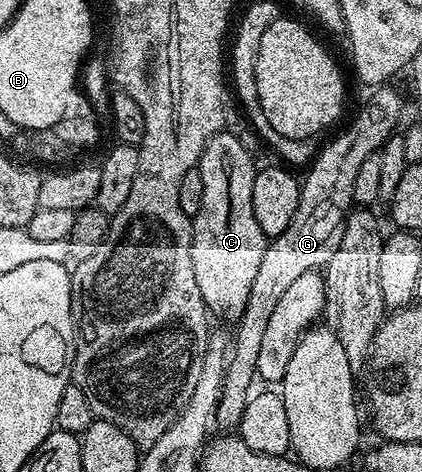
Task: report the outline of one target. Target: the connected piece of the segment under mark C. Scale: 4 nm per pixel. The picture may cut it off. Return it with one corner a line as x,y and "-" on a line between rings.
227,131
218,133
206,145
198,170
204,179
204,199
200,211
192,218
192,268
196,271
196,284
200,286
200,295
207,310
231,323
237,322
248,303
248,293
256,280
256,271
260,268
260,259
268,244
256,223
256,211
252,211
252,183
256,172
256,161
252,154
241,146
240,140

